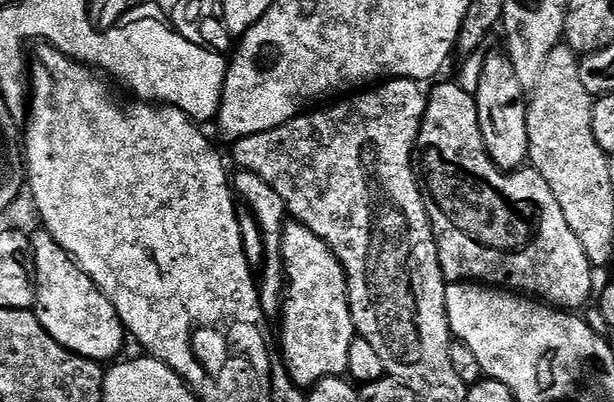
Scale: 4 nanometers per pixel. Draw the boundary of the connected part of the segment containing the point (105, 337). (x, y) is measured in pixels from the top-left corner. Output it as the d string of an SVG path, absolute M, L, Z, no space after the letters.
M46 230L32 236L36 267L36 303L38 322L66 350L97 362L112 362L124 348L126 333L114 306L102 290L80 269L75 259Z

